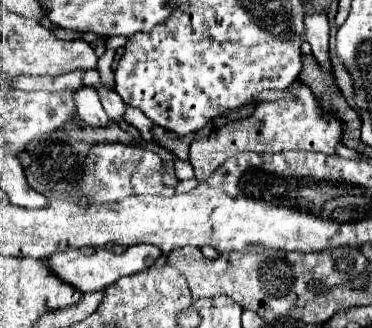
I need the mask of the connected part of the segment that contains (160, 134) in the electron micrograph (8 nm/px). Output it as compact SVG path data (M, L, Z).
M154 125L154 127L150 129L150 133L152 133L152 137L154 137L154 141L156 141L158 145L162 145L162 147L168 149L168 151L172 151L178 159L188 159L188 147L190 147L194 135L180 137L180 135L176 135L176 133L172 133L172 131L166 131L166 129L158 127L158 125Z

